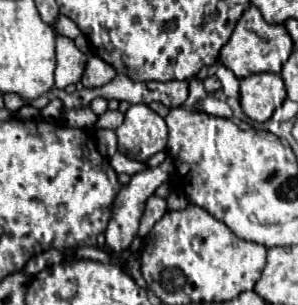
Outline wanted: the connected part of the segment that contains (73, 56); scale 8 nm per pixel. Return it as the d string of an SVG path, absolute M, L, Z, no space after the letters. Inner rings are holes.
M61 34L55 36L55 48L57 48L55 86L67 88L69 84L79 84L85 74L85 66L91 58L91 52L81 52L71 38Z

